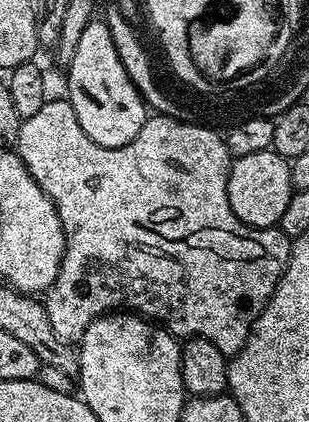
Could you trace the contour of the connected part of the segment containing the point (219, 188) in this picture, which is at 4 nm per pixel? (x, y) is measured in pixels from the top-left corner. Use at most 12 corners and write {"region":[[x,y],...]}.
{"region":[[70,101],[17,152],[65,239],[62,341],[130,311],[229,359],[291,261],[233,158],[151,115],[125,147]]}

